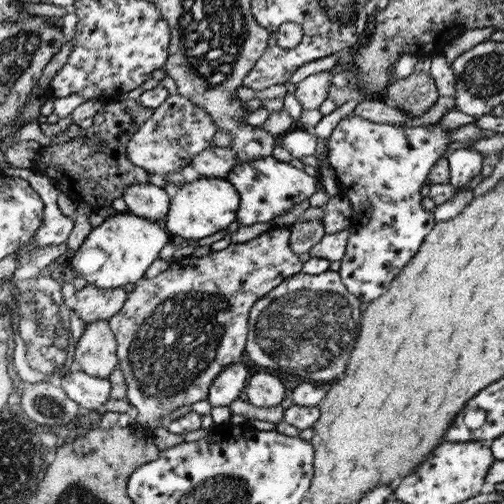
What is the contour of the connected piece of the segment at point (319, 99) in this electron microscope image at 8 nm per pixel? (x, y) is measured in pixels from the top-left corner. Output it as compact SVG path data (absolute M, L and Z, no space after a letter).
M326 70L326 72L318 72L318 74L308 76L297 84L295 96L302 105L304 113L318 109L329 98L329 88L334 86L332 77L331 70Z

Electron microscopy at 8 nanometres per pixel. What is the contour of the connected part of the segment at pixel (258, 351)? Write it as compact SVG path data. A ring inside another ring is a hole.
M328 269L320 274L300 271L278 284L251 306L245 354L258 368L270 368L292 376L302 376L310 382L328 386L346 372L348 358L357 344L364 306L365 304L342 284L338 271Z

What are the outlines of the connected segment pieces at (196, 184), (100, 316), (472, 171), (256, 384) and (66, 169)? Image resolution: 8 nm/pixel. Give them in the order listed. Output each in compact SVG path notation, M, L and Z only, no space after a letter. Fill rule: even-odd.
M204 177L180 186L171 200L169 214L163 223L171 238L200 240L224 230L237 220L241 199L238 189L228 179Z
M92 284L76 291L75 296L75 312L87 324L96 320L110 320L116 312L120 312L127 298L124 287L100 290Z
M454 150L446 156L450 167L450 184L456 190L464 188L474 176L481 173L483 156L476 150Z
M258 371L248 380L243 397L258 408L272 408L278 406L286 394L286 386L278 377L267 371Z
M138 99L114 103L108 101L94 116L93 126L86 130L79 128L79 134L71 142L42 145L34 161L34 168L51 178L59 192L66 194L76 204L85 203L91 213L103 207L112 207L114 200L123 197L128 186L149 183L149 172L140 170L128 158L127 145L153 113L154 109L142 107ZM104 164L110 164L120 172L104 172Z

